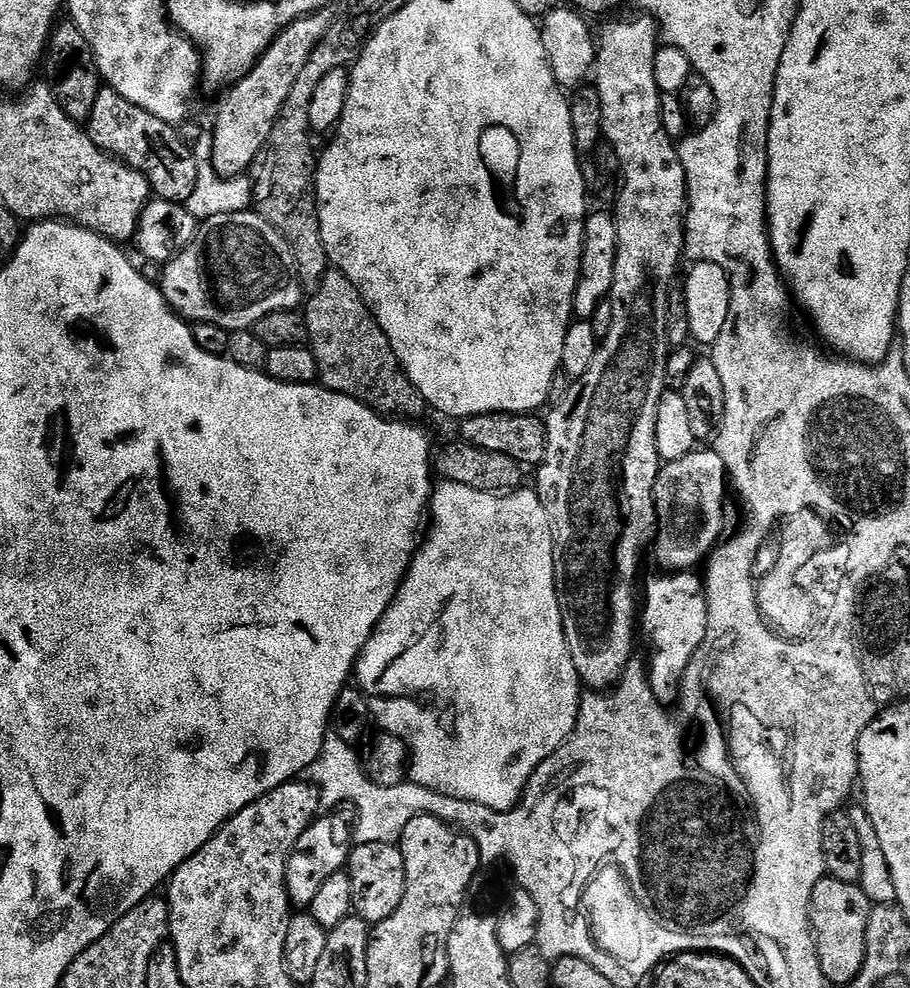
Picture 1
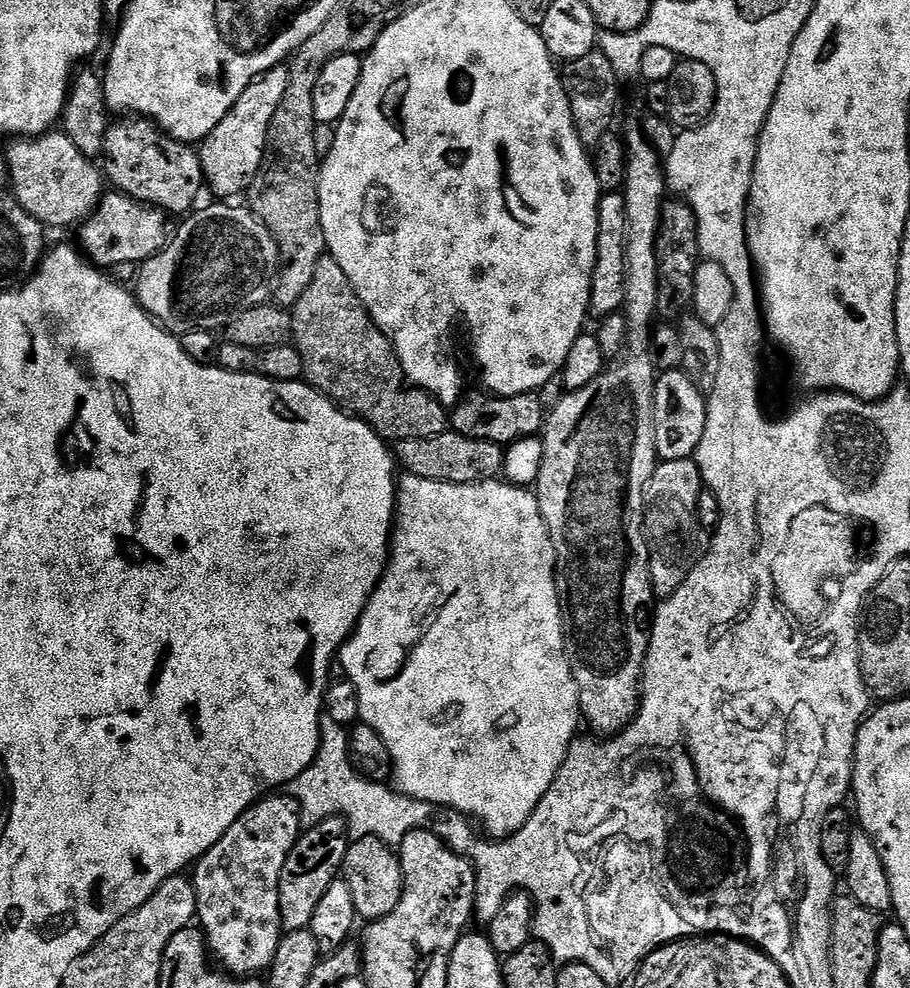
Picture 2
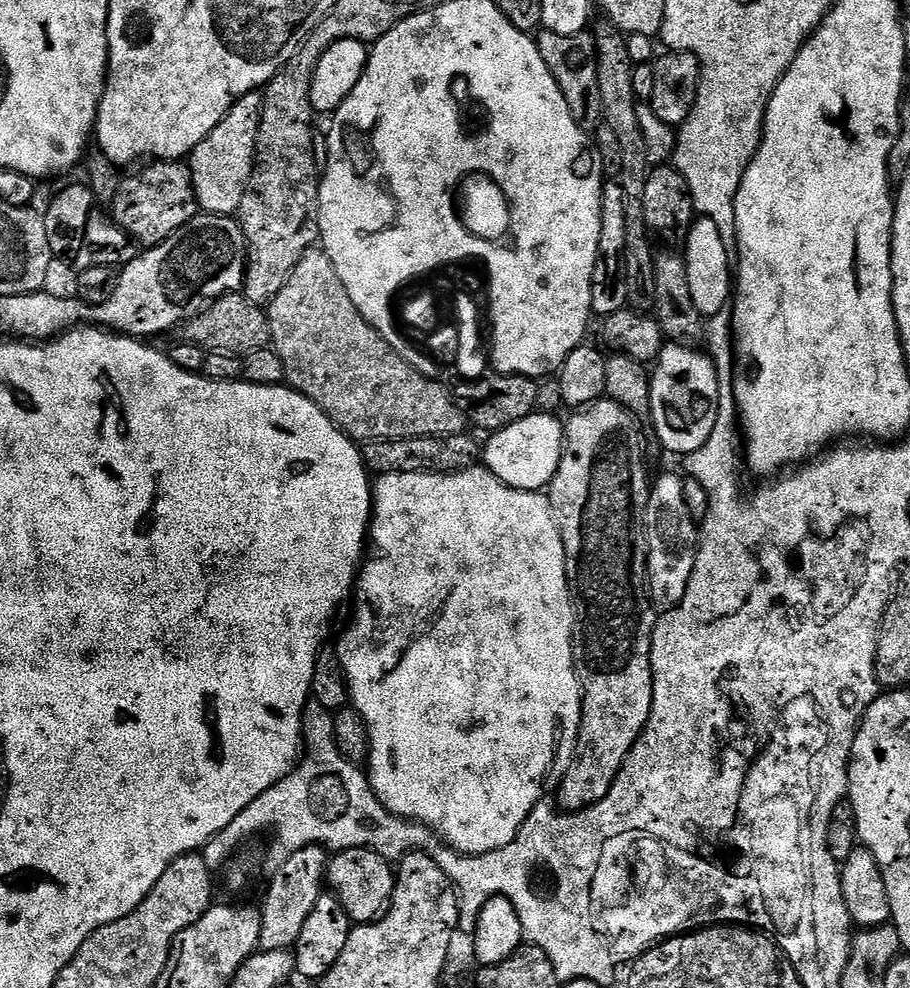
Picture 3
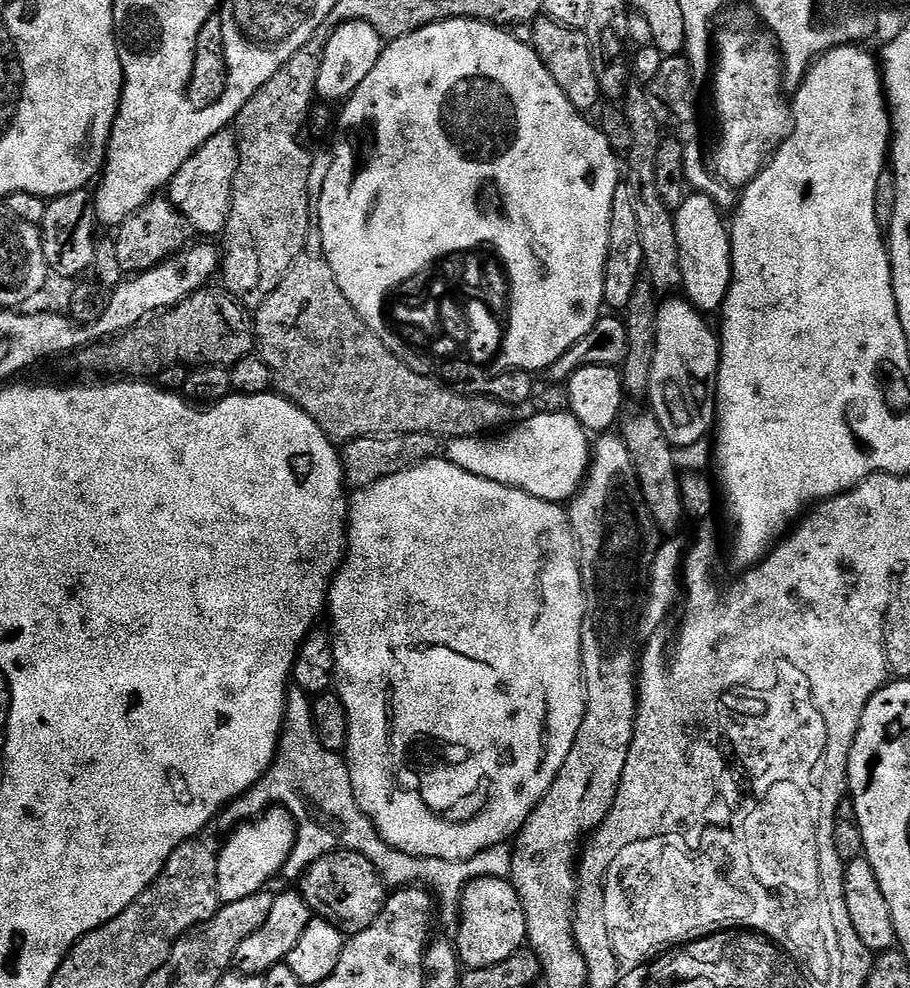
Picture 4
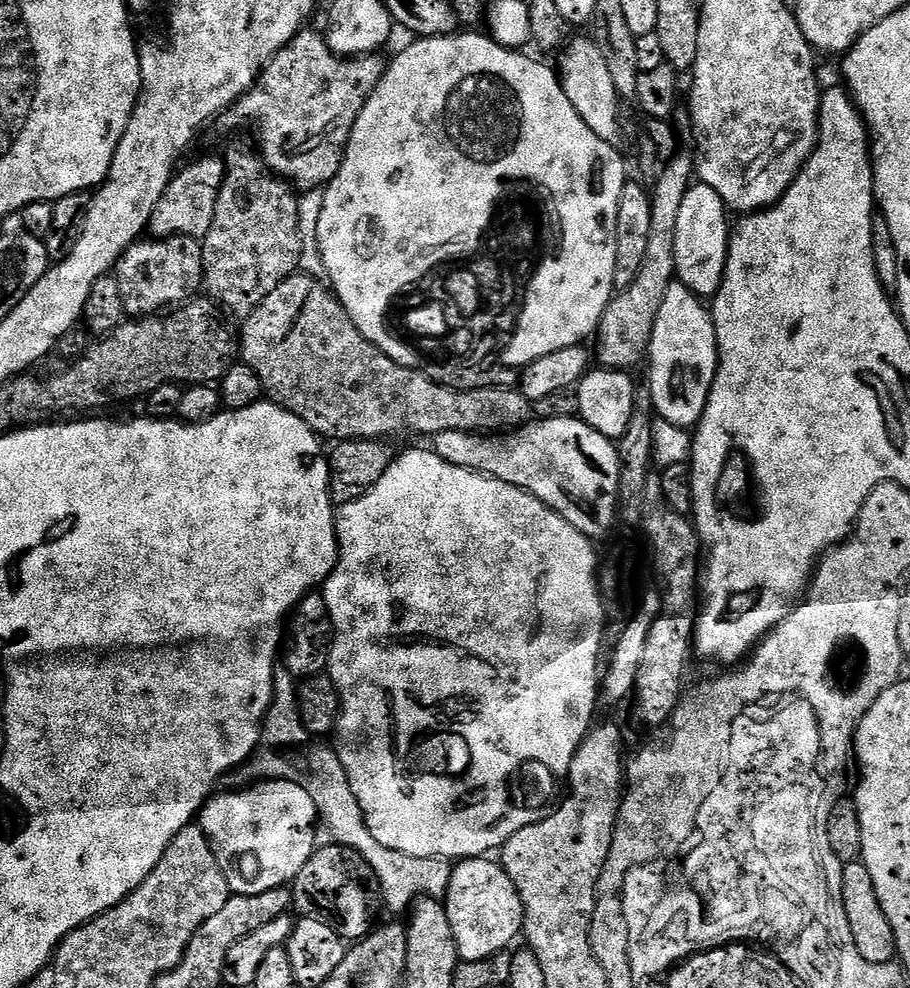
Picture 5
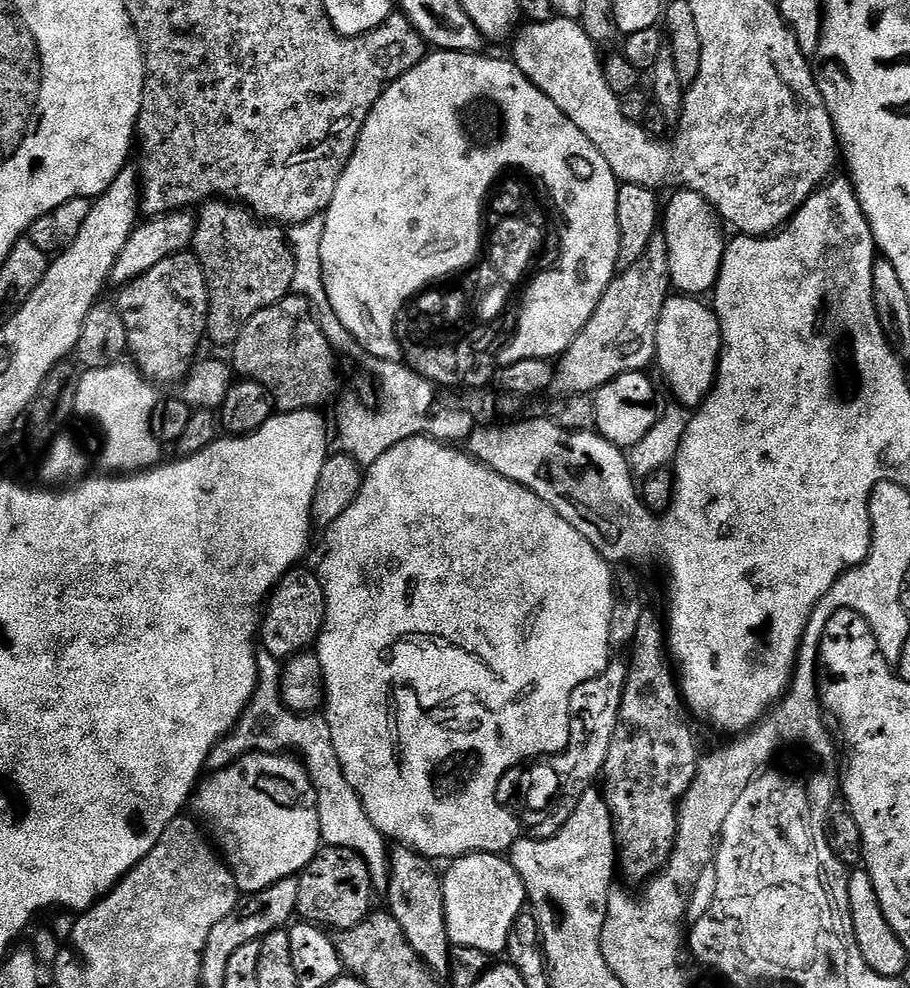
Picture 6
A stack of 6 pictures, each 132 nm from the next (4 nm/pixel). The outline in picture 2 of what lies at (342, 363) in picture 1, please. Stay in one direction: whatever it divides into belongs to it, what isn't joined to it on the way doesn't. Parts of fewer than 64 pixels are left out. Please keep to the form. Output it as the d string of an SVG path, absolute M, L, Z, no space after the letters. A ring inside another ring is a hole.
M325 254L320 257L314 270L314 282L306 286L306 294L291 309L292 340L294 347L302 354L304 376L307 383L317 388L323 396L339 404L345 412L364 420L385 441L395 442L410 438L430 438L449 431L450 416L443 404L438 403L429 392L409 386L404 379L404 371L392 341L385 336L364 309L350 278L338 266L338 262Z

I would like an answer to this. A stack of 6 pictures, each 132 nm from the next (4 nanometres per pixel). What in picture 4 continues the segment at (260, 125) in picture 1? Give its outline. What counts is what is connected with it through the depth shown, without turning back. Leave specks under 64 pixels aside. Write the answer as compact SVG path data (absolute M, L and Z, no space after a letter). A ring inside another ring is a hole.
M225 130L214 134L210 142L206 142L195 152L191 158L174 174L171 184L166 189L167 199L190 222L193 233L204 238L216 238L221 235L230 218L230 206L232 205L232 187L234 186L234 174L238 170L240 161L240 145L236 139L236 133Z

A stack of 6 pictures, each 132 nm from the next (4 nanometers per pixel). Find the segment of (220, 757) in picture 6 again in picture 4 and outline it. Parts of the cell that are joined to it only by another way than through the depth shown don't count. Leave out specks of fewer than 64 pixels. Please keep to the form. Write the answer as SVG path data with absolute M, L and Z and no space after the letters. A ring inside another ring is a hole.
M295 686L289 687L284 701L284 728L280 731L280 745L276 747L276 760L272 767L266 770L266 774L256 783L253 788L246 790L240 797L232 801L218 817L218 824L224 830L231 830L237 824L243 824L268 811L273 805L287 810L297 822L296 826L296 845L286 862L282 873L283 879L299 881L307 872L309 866L318 858L337 850L347 850L357 852L374 862L374 866L380 871L380 877L389 889L395 890L405 886L420 885L430 886L430 891L438 905L438 920L444 923L444 928L449 937L454 938L460 929L460 903L464 887L472 880L477 880L483 876L507 877L512 870L512 850L513 845L505 842L495 844L492 848L482 850L474 854L469 860L439 860L438 858L426 858L425 856L407 856L405 852L400 852L392 848L382 837L380 831L372 825L369 818L358 806L356 801L356 791L350 782L350 770L348 761L339 752L326 750L316 733L316 723L312 706L314 700L308 693Z

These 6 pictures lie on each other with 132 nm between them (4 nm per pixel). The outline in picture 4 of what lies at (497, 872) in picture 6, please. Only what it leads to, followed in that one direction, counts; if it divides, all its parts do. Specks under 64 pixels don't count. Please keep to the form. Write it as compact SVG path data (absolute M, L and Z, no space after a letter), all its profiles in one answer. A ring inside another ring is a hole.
M483 876L464 887L460 903L460 929L454 943L465 969L485 968L506 962L510 954L525 947L527 938L526 914L511 879Z

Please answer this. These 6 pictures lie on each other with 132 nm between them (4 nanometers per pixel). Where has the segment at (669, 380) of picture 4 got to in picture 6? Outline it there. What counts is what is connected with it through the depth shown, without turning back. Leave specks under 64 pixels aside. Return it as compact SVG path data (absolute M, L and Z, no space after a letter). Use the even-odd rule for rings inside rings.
M676 190L666 200L662 214L662 235L668 242L670 274L673 289L680 292L711 293L720 277L720 267L726 247L725 225L716 213L716 207L702 194L687 190ZM669 295L658 318L656 359L673 396L687 408L696 408L711 392L719 369L720 323L715 311L692 296Z

